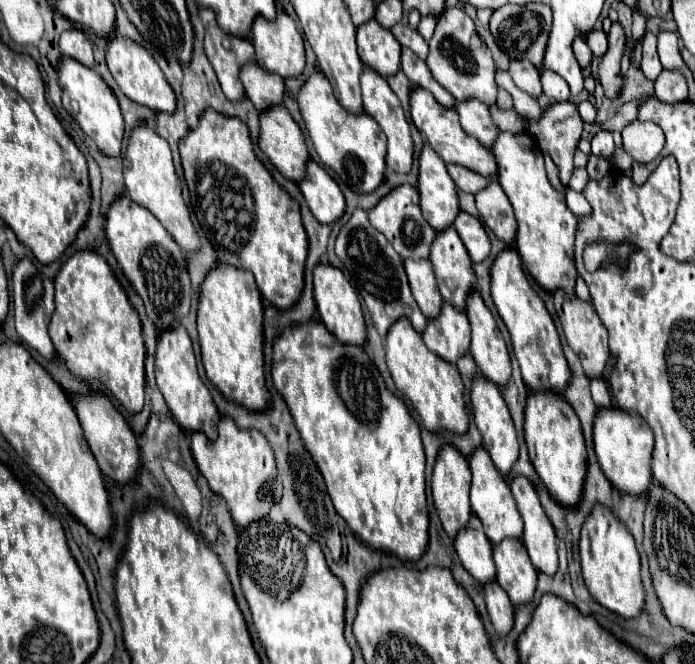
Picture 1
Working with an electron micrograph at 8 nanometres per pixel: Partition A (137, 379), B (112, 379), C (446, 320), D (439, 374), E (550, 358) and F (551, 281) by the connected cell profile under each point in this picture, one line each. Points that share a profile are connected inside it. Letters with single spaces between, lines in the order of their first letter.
A B
C
D
E
F

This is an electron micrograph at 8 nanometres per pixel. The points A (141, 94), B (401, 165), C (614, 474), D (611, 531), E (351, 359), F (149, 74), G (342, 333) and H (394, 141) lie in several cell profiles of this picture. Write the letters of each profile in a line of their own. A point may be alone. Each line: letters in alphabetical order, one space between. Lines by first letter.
A F
B H
C
D
E
G

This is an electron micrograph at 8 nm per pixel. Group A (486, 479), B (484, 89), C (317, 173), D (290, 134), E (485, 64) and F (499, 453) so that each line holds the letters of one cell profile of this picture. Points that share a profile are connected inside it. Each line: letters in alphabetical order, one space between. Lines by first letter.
A
B E
C
D
F

